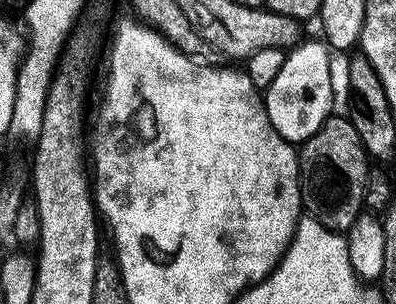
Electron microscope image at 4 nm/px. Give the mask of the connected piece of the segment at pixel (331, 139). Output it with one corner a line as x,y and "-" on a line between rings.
331,116
320,132
301,143
298,160
302,177
302,205
305,213
333,234
346,236
366,205
366,186
369,184
372,159
360,140
360,132
349,117

